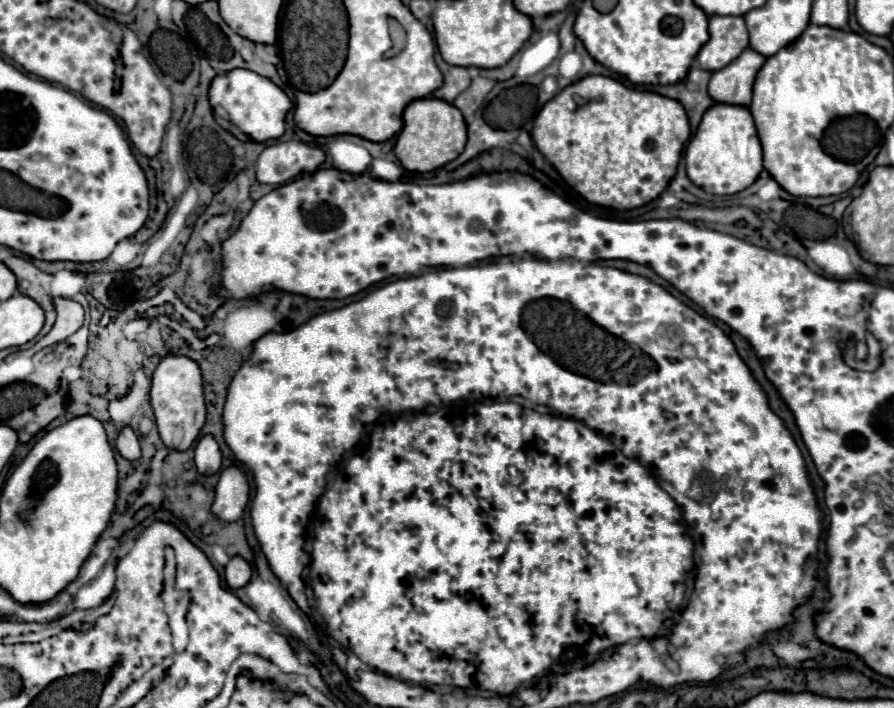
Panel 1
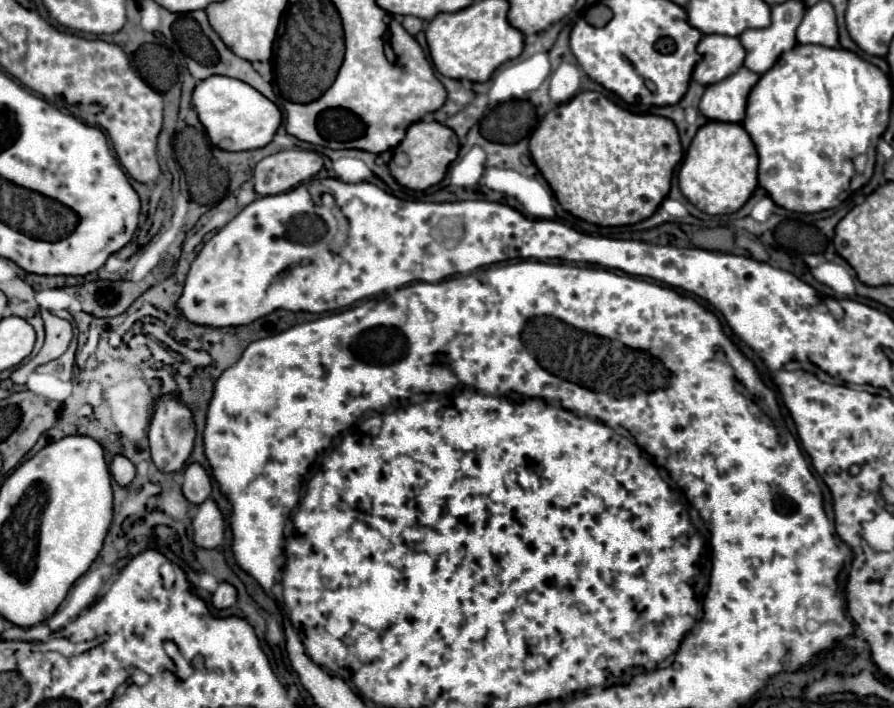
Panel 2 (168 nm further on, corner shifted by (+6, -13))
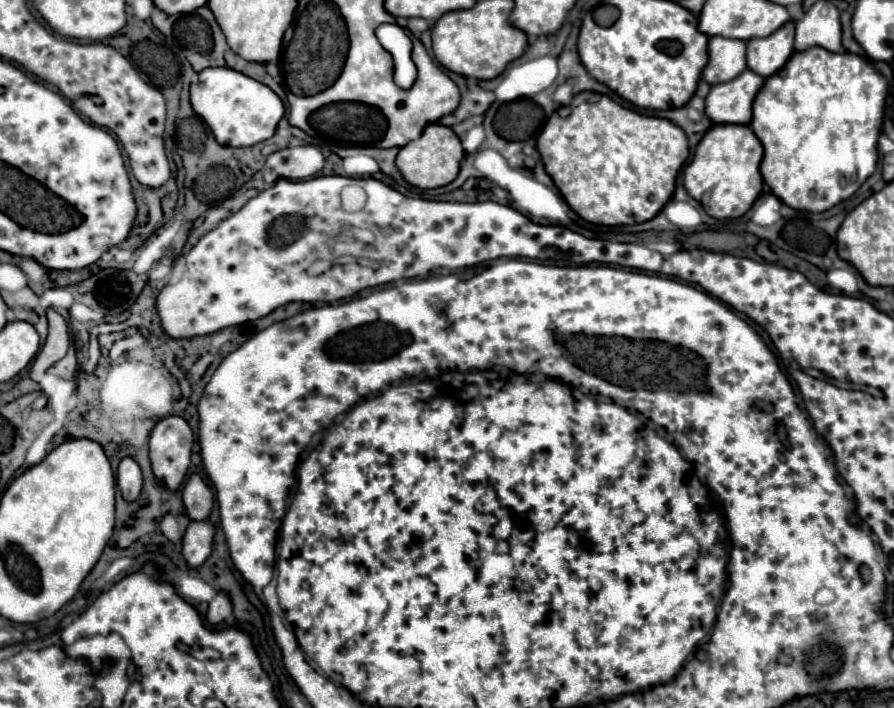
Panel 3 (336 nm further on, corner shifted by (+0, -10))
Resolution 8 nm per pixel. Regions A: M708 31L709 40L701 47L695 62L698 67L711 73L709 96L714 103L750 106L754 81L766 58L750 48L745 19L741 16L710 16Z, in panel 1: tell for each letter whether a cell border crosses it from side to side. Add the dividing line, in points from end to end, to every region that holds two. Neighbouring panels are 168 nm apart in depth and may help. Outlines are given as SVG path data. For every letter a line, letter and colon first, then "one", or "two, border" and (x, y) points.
A: two, border (749, 47), (735, 59), (711, 73)

